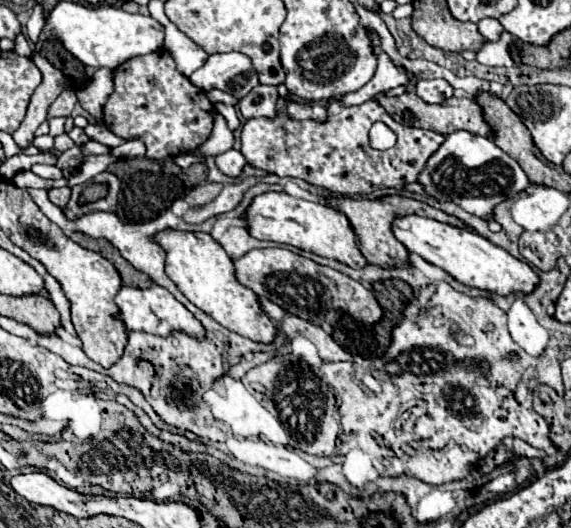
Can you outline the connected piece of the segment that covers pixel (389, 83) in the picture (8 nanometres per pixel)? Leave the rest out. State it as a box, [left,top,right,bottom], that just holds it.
[343,53,409,105]

